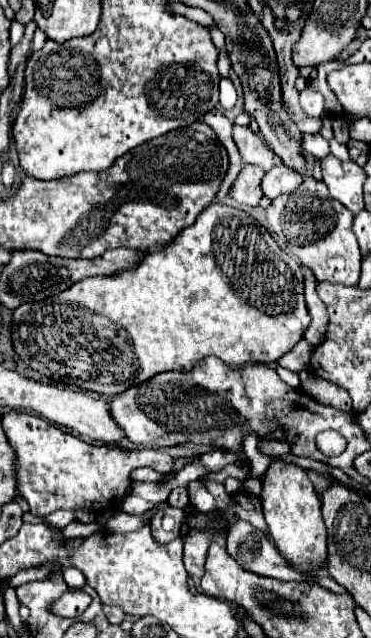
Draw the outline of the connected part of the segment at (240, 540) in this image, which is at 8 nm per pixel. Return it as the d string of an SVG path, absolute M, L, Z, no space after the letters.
M235 521L227 531L227 551L229 555L247 571L257 575L281 579L281 581L305 581L307 577L297 573L289 563L277 553L273 541L257 531L247 521Z

